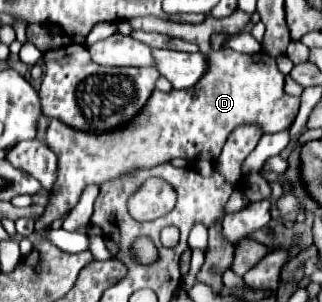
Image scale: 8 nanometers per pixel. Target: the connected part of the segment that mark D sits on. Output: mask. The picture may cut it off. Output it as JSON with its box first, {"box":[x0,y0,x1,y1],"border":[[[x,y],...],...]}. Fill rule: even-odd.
{"box":[36,17,296,232],"border":[[[138,17],[132,21],[134,29],[158,31],[198,43],[200,51],[210,57],[210,73],[206,73],[206,77],[202,77],[202,81],[198,81],[194,89],[152,93],[150,105],[146,105],[142,117],[136,117],[136,125],[130,125],[130,129],[120,129],[118,133],[110,133],[110,137],[76,133],[68,125],[52,119],[46,129],[46,143],[50,145],[50,149],[54,149],[54,153],[58,153],[58,193],[52,193],[46,207],[46,217],[36,221],[36,232],[42,231],[54,219],[64,217],[76,205],[88,185],[102,185],[132,169],[156,167],[176,157],[190,161],[200,157],[216,159],[228,135],[246,121],[258,123],[264,134],[278,133],[292,125],[296,115],[296,97],[284,91],[286,77],[278,71],[276,59],[264,51],[244,55],[232,49],[210,49],[208,25],[212,25],[212,21],[216,19],[208,17],[200,25],[154,21],[154,17]]]}

